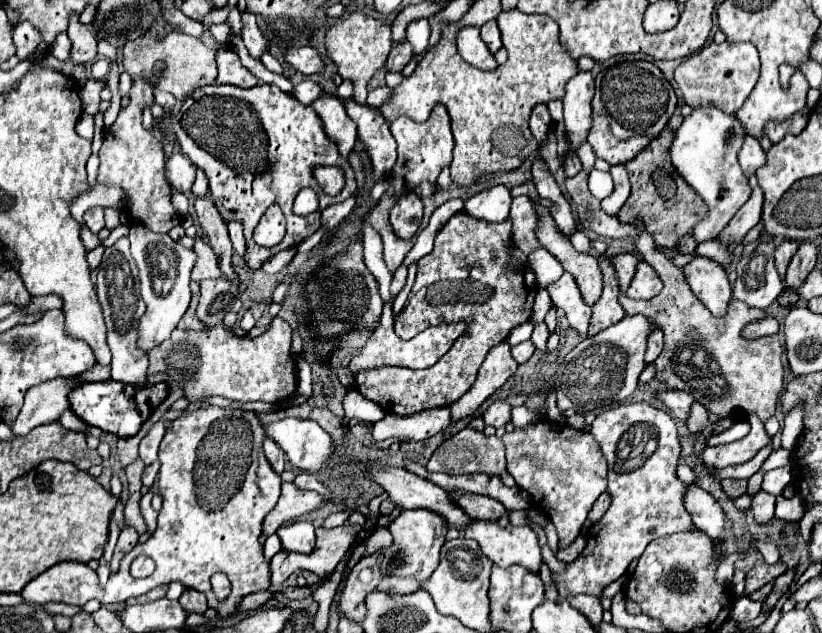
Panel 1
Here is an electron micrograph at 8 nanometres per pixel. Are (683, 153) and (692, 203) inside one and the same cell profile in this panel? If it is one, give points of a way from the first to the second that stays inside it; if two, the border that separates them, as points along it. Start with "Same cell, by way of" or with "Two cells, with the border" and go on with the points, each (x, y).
Two cells, with the border (675, 136), (670, 150), (672, 164), (679, 172), (679, 175), (703, 199), (708, 209), (706, 217), (699, 222)

